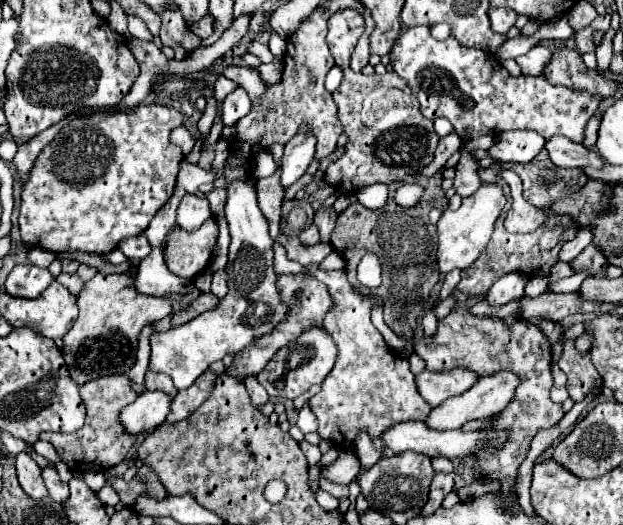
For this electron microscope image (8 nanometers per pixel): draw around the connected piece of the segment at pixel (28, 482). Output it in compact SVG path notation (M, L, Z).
M22 452L16 456L16 470L18 470L18 482L30 498L42 500L48 496L48 490L42 480L42 468L32 460L30 454Z

